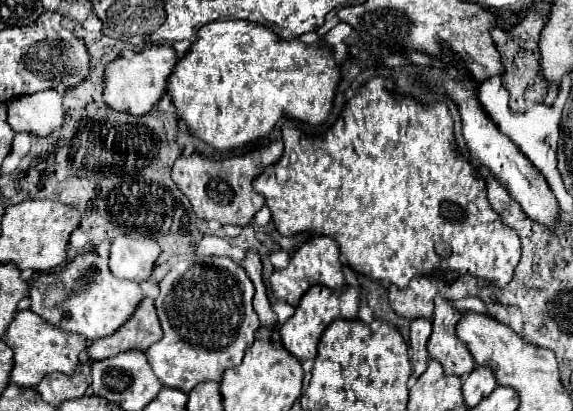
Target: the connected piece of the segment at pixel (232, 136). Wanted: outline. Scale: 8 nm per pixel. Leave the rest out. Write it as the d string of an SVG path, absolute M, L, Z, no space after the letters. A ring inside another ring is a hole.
M216 21L208 23L198 31L198 39L190 51L176 63L166 93L172 99L180 119L186 121L188 129L216 151L232 151L254 139L268 135L274 125L284 117L318 125L326 121L334 89L340 81L340 69L336 67L330 45L312 43L306 45L300 39L282 41L268 27L250 21Z

